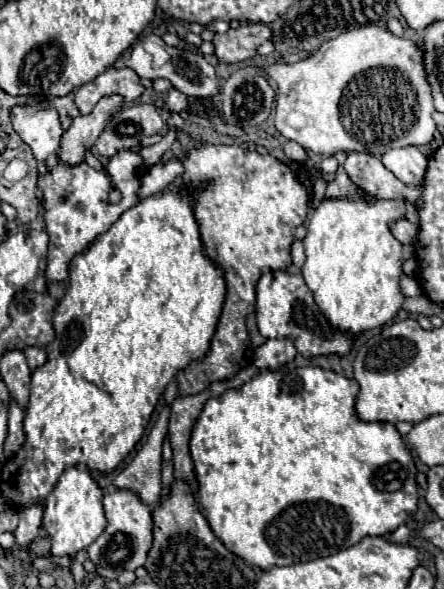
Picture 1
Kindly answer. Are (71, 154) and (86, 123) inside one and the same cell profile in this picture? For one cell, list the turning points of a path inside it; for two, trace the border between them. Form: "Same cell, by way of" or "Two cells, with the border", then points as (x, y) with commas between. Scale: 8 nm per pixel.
Same cell, by way of (72, 137)

